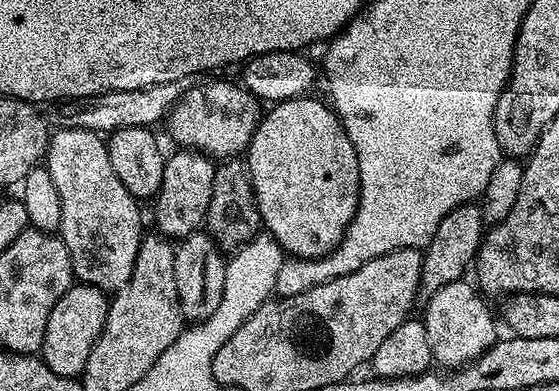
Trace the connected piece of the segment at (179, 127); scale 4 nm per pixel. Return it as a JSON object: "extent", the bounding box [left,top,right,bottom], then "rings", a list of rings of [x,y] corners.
{"extent":[165,82,261,160],"rings":[[[203,82],[200,86],[188,85],[175,102],[170,114],[165,119],[165,127],[179,148],[199,150],[215,160],[226,160],[242,155],[253,140],[253,132],[259,127],[261,117],[260,99],[248,92],[246,86],[235,82]]]}

